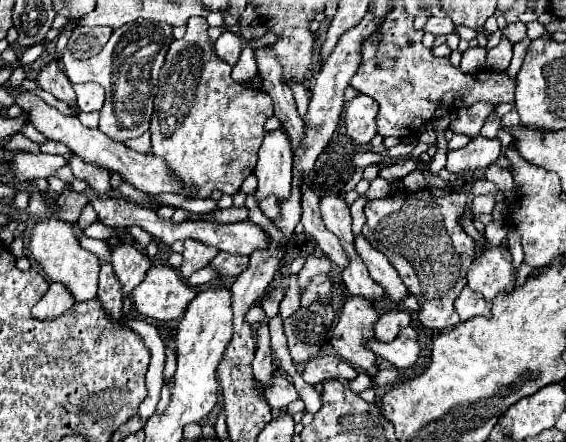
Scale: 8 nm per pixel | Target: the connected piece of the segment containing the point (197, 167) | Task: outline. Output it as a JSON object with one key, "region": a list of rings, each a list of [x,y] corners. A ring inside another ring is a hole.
{"region":[[[190,18],[186,36],[182,40],[174,40],[168,50],[166,64],[160,72],[158,94],[154,100],[154,114],[150,122],[152,152],[166,160],[170,172],[184,186],[196,186],[196,196],[210,198],[214,188],[220,190],[222,194],[234,196],[240,190],[242,182],[256,168],[258,148],[264,136],[268,134],[264,124],[270,116],[274,116],[272,98],[264,90],[250,90],[232,80],[230,64],[226,64],[214,54],[206,30],[208,30],[206,18]]]}

